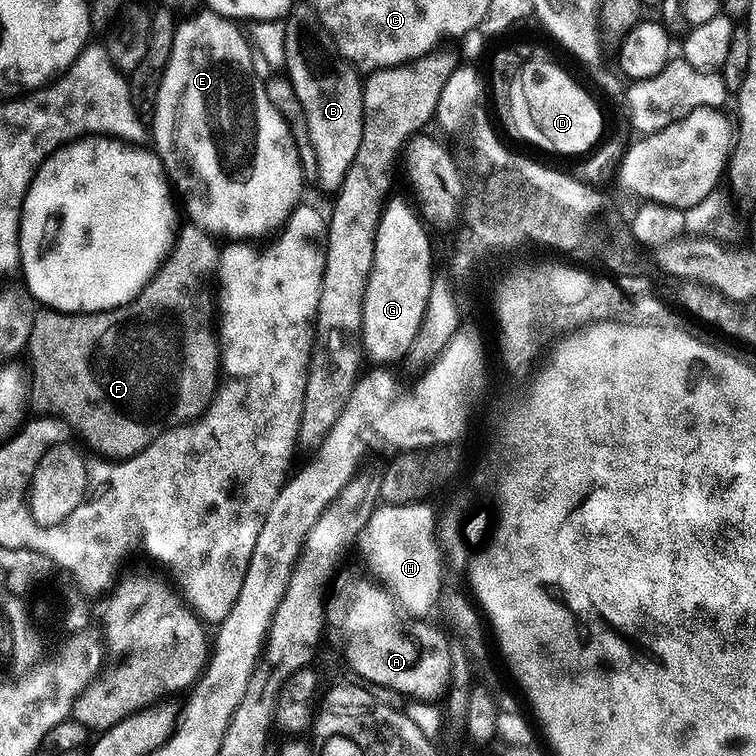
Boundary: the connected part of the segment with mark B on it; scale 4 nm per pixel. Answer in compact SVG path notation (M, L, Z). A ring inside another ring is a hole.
M306 2L293 3L292 10L288 13L284 24L285 62L282 68L290 83L293 84L294 93L297 94L298 102L301 104L304 116L302 128L307 132L308 144L313 148L316 159L314 176L320 183L322 191L335 194L340 191L342 182L346 178L346 170L350 170L354 162L354 154L358 154L358 142L362 142L362 122L364 121L362 80L357 69L353 68L347 60L333 54L333 45L322 35L316 13Z

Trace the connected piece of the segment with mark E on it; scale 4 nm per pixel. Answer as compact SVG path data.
M200 10L181 19L176 25L170 62L162 74L156 102L150 113L150 119L152 119L152 124L150 120L150 140L151 136L153 140L151 143L154 145L156 155L164 163L164 171L168 174L171 187L178 193L179 199L180 196L184 199L184 208L189 216L187 219L209 236L213 238L225 236L223 239L228 242L256 242L259 241L256 240L259 236L271 237L277 230L283 229L290 214L301 203L300 195L304 192L304 177L306 177L305 168L300 163L299 150L293 132L282 114L270 104L264 89L265 81L252 73L252 58L254 60L254 52L248 37L229 17L217 16L211 10Z

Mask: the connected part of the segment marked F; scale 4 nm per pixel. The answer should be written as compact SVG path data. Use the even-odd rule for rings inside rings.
M160 269L156 272L160 280L152 281L139 292L128 304L123 304L120 308L112 308L108 312L56 312L53 308L41 307L33 318L33 328L30 330L26 355L32 359L32 372L30 368L30 400L37 408L37 413L48 418L55 418L61 424L68 425L73 433L76 432L93 448L95 455L100 458L107 458L109 461L128 460L134 454L138 454L147 446L150 441L160 435L165 427L164 411L168 408L172 396L180 396L183 392L188 392L192 384L188 380L196 380L196 404L197 409L203 410L208 407L217 387L218 380L215 380L218 368L214 363L214 348L208 343L214 340L214 300L202 294L202 292L160 292L164 288L164 272Z

